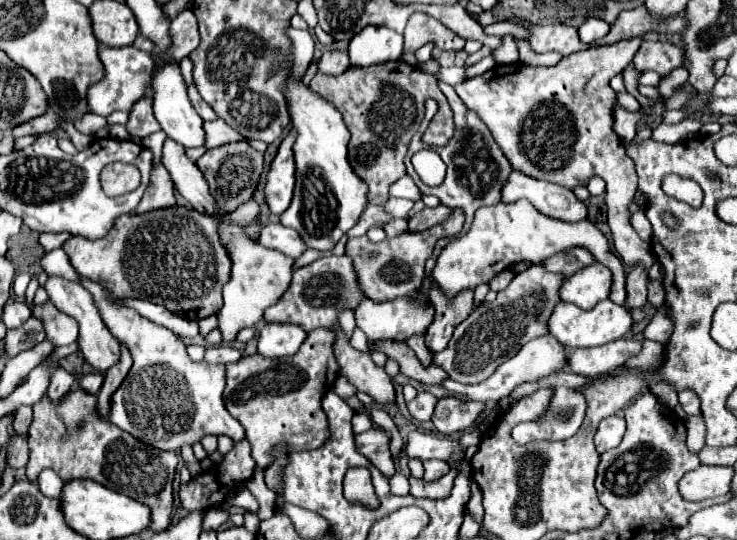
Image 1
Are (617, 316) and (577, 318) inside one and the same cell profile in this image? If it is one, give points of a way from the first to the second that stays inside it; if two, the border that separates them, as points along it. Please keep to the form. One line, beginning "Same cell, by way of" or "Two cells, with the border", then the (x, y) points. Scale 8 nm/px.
Same cell, by way of (593, 336)

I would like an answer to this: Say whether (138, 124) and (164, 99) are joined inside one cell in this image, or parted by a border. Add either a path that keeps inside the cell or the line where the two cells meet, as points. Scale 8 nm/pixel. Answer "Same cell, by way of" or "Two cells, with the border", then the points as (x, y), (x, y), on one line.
Two cells, with the border (151, 93), (154, 101), (153, 111), (162, 129)

